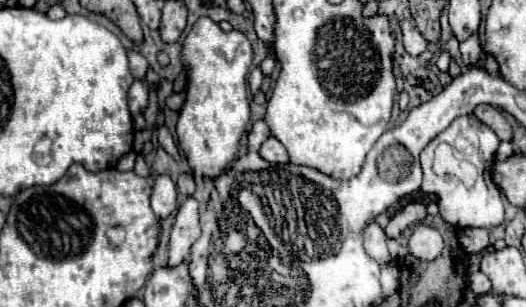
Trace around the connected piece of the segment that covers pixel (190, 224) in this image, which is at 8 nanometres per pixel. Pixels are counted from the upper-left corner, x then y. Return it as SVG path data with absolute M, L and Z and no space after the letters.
M188 198L176 214L176 224L170 234L170 254L168 266L178 266L188 258L190 246L200 238L200 222L198 222L198 202Z

